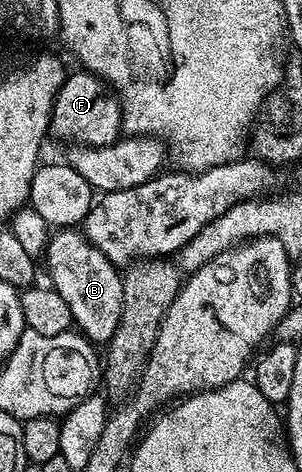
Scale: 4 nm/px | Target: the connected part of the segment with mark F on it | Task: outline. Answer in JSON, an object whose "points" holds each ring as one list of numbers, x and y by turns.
{"points":[[78,69,76,73,70,73,66,77,53,102,52,118,49,124,52,137,66,138,69,144,79,146,110,146,123,134,121,103,105,79,98,78,96,74,91,74,88,70]]}

